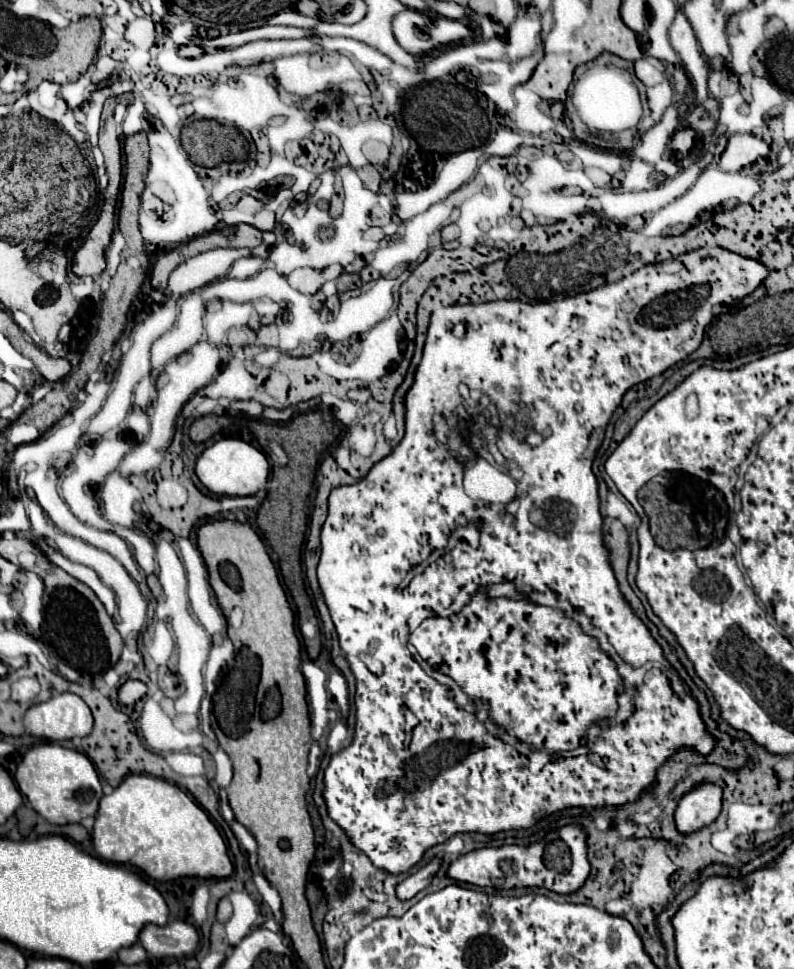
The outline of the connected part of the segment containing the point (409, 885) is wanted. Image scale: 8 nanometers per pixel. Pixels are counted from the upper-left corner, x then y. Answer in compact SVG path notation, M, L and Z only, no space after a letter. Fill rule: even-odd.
M437 858L437 860L433 860L431 864L427 864L425 868L421 868L419 872L411 874L409 878L405 878L405 880L397 886L397 898L399 898L399 900L411 900L415 894L419 894L421 890L425 890L425 888L431 884L435 872L439 870L439 864L441 864L441 860Z

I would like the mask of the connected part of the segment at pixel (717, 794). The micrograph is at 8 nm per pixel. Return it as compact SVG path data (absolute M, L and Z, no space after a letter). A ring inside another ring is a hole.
M699 784L693 792L685 794L675 810L675 826L679 834L693 834L705 826L709 826L721 812L721 788L715 784Z

